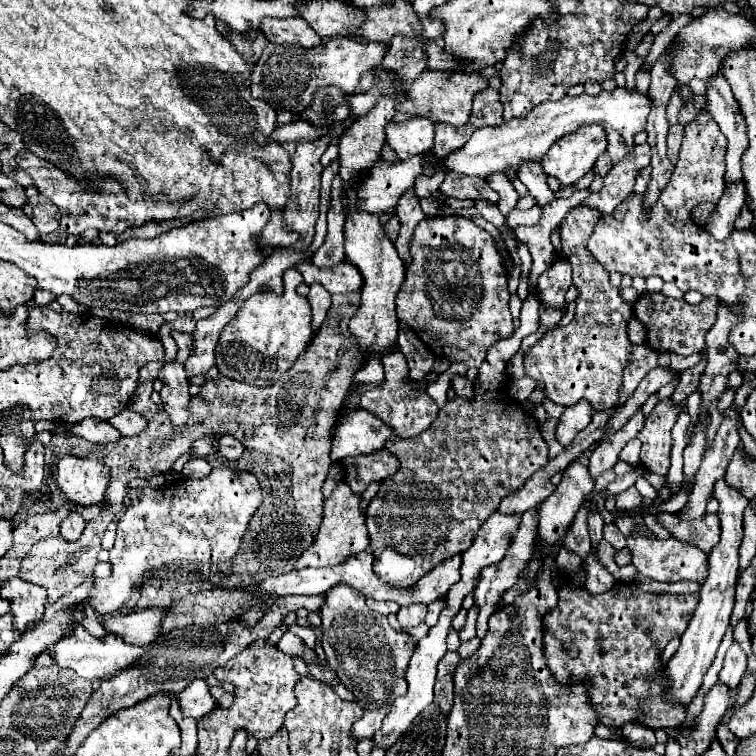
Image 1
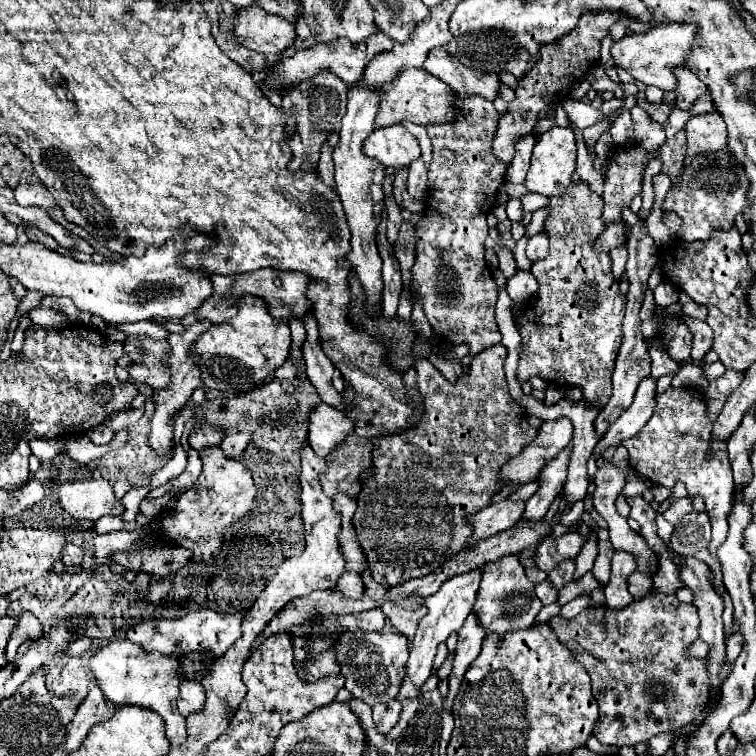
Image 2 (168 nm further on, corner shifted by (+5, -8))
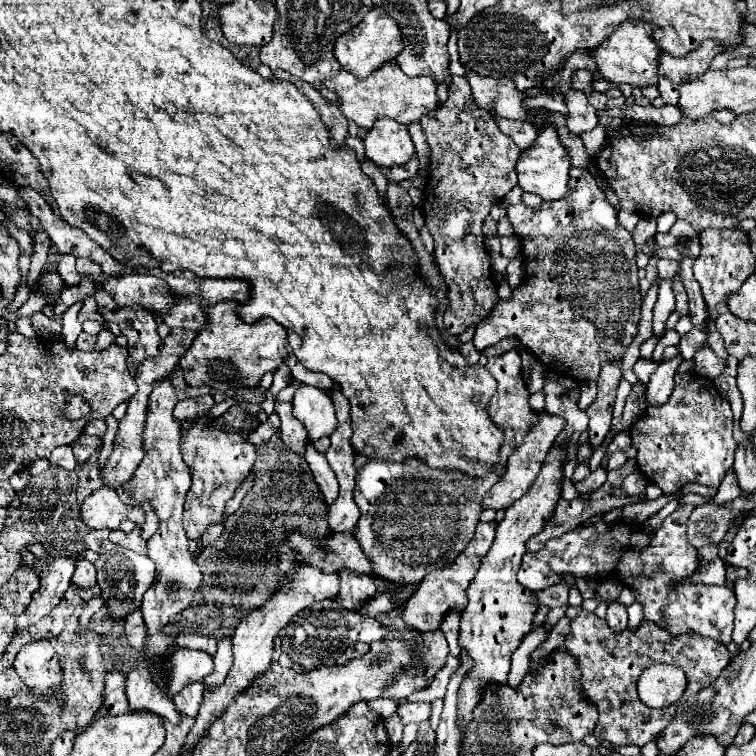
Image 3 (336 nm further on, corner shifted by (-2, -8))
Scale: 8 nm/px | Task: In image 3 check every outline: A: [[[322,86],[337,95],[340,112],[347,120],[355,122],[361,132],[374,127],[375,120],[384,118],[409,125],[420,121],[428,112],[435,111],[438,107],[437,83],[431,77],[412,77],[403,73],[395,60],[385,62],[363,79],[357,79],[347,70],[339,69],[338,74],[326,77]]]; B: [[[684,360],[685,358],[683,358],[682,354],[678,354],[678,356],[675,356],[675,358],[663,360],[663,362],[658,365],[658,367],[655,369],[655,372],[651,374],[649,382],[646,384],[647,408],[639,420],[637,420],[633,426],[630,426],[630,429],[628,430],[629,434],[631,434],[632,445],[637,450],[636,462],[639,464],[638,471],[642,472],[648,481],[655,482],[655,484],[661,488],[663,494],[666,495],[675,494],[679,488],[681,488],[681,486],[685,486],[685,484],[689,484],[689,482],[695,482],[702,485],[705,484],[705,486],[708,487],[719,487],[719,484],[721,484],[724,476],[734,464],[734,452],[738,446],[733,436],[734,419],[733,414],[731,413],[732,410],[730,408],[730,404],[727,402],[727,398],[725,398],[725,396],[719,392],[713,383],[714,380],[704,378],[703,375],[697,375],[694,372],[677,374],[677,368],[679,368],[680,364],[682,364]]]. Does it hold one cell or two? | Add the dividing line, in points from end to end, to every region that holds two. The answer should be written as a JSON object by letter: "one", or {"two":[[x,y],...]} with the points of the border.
{"A":"one","B":{"two":[[677,374],[673,378],[673,387],[666,401],[657,406],[647,407]]}}

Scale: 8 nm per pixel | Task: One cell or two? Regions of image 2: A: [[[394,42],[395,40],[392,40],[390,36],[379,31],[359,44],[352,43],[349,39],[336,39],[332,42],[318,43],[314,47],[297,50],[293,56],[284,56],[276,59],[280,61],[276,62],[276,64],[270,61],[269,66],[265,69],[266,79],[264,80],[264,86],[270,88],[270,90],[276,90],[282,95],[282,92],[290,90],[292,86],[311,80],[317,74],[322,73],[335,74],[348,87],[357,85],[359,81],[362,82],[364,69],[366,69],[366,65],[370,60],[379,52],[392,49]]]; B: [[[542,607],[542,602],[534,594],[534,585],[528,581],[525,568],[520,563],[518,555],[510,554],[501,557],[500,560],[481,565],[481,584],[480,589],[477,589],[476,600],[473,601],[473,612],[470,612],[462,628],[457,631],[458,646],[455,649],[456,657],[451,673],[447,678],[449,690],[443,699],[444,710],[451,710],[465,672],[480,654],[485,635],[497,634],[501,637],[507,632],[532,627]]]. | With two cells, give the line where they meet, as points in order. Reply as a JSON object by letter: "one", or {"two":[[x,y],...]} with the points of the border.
{"A":"one","B":{"two":[[473,612],[476,616],[476,621],[486,633]]}}

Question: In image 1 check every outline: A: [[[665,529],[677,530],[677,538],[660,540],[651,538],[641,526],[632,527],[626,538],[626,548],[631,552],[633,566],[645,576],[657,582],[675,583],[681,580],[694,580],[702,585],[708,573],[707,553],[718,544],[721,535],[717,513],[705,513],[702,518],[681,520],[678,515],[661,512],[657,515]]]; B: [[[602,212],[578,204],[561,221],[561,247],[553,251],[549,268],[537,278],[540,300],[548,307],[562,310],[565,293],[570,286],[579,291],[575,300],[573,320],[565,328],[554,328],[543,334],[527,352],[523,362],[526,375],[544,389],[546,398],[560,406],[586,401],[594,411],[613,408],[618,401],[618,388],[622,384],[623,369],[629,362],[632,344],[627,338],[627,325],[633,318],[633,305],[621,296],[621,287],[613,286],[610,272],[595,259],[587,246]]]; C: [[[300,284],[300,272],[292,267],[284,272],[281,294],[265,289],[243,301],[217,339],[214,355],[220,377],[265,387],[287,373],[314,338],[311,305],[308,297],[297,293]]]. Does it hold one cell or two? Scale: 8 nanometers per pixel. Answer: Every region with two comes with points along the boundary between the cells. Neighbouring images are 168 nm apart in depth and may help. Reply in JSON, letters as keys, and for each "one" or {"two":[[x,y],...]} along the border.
{"A":{"two":[[677,539],[696,545],[706,553]]},"B":{"two":[[550,263],[564,258],[571,268],[572,283]]},"C":"one"}

